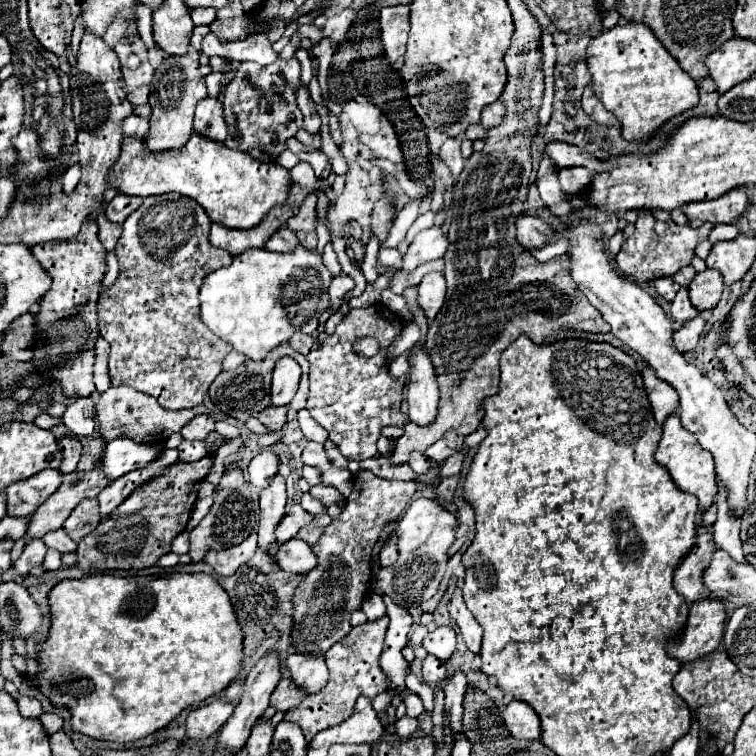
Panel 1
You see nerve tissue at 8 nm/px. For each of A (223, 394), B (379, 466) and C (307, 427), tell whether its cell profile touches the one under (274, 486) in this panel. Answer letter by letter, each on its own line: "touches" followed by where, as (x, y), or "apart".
A: apart
B: apart
C: apart

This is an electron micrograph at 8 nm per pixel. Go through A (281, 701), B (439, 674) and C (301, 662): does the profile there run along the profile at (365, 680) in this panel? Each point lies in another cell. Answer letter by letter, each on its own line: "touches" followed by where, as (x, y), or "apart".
A: touches (297, 705)
B: apart
C: touches (327, 679)

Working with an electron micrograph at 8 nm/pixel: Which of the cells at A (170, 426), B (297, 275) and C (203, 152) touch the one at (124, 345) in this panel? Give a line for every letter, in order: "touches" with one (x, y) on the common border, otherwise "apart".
A: touches (152, 395)
B: touches (199, 307)
C: touches (184, 196)

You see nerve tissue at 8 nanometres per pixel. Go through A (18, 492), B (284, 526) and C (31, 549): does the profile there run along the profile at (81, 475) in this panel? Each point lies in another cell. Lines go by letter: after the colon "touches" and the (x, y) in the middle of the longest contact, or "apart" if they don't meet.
A: touches (47, 497)
B: apart
C: touches (23, 548)

